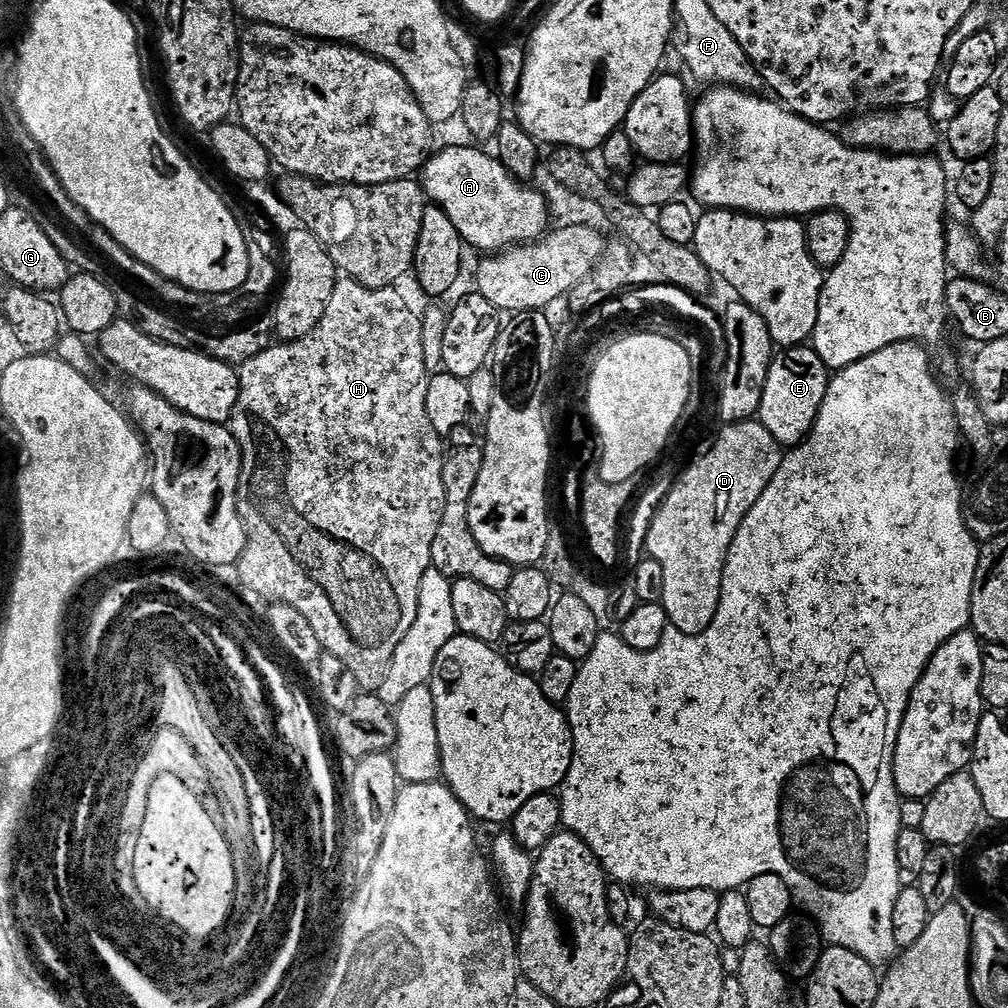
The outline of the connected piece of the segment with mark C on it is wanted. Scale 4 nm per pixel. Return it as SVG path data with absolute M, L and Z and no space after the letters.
M563 226L549 231L545 238L532 241L531 244L515 245L499 254L485 257L478 268L476 280L477 293L490 301L501 312L519 314L533 311L543 311L558 301L562 296L567 297L580 284L583 284L595 271L607 253L608 245L597 228L580 226Z

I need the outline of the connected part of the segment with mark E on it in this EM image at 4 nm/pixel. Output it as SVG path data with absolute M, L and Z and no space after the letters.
M801 346L781 351L773 359L770 374L766 378L766 390L758 413L759 423L764 424L770 434L774 434L781 446L803 444L812 433L812 427L822 410L829 379L830 369L815 348Z

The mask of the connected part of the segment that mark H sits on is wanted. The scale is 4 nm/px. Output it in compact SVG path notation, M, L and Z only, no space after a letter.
M351 278L337 279L330 306L326 306L326 314L322 314L322 322L314 331L301 340L277 343L258 354L258 358L250 358L250 362L239 365L240 397L230 421L231 430L240 444L240 452L244 455L244 464L276 466L276 476L292 476L292 480L300 482L300 488L294 486L294 482L250 482L247 487L260 499L258 504L263 514L283 528L281 536L288 548L294 548L295 553L299 553L297 562L329 597L336 599L343 627L349 630L348 638L337 636L324 640L323 651L328 656L337 656L345 664L344 668L357 677L359 687L364 690L380 689L384 675L390 670L390 662L394 662L394 650L402 638L410 634L410 626L414 626L418 618L420 587L426 570L432 567L434 542L448 501L444 485L445 441L434 430L430 414L426 412L426 390L430 375L423 361L423 322L418 312L404 301L403 294L396 291L400 290L395 287L367 288Z

